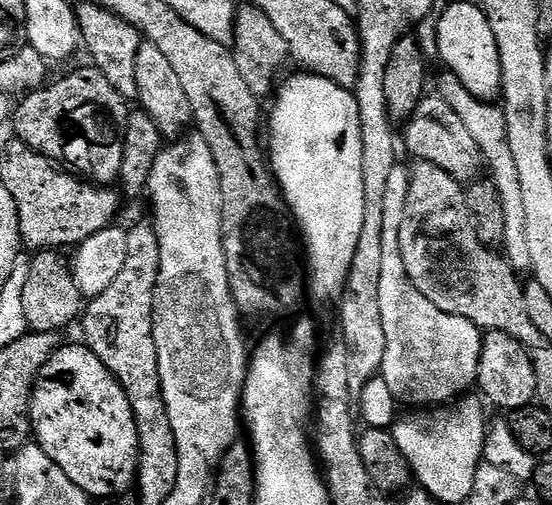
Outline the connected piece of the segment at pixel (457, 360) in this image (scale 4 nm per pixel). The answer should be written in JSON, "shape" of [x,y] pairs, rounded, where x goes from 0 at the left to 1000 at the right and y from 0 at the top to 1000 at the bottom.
{"shape":[[[721,323],[701,360],[701,386],[694,400],[694,531],[687,552],[687,612],[694,622],[694,655],[701,661],[701,703],[694,703],[688,747],[708,766],[714,790],[734,806],[797,806],[859,768],[864,750],[864,729],[871,709],[873,653],[846,632],[824,624],[810,624],[810,616],[795,616],[774,584],[766,584],[745,560],[737,545],[737,529],[730,529],[730,505],[723,497],[723,450],[730,442],[730,418],[737,410],[737,378],[741,376],[743,337]]]}

